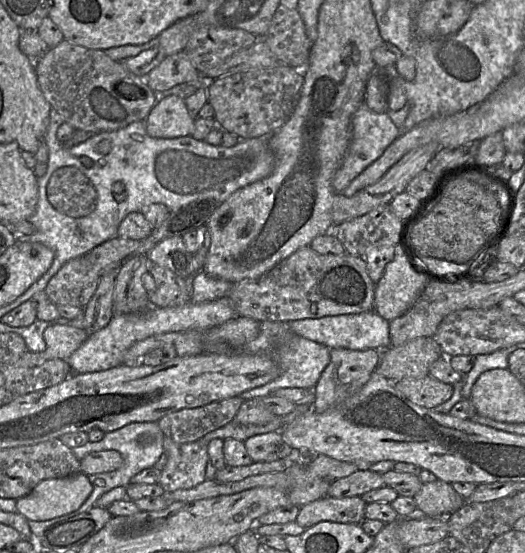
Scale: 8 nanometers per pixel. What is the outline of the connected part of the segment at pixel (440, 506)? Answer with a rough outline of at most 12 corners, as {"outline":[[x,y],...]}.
{"outline":[[440,479],[414,496],[419,515],[447,517],[464,504]]}

